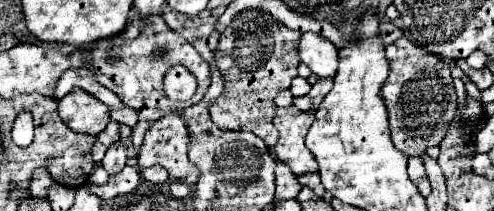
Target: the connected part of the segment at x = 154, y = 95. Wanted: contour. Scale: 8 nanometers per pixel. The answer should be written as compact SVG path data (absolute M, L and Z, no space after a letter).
M171 29L165 31L165 37L163 37L163 43L161 43L161 45L165 45L165 53L163 53L161 57L159 57L159 55L153 55L153 51L147 51L147 53L137 55L137 57L129 57L129 49L127 49L127 45L125 45L121 57L125 57L125 59L129 59L129 61L109 61L109 37L107 37L107 39L101 39L101 41L97 41L97 43L93 43L93 45L87 47L87 51L89 51L89 55L91 55L91 69L93 69L95 77L97 77L97 81L99 81L101 85L105 85L107 89L111 89L113 93L117 93L117 97L119 97L125 105L129 105L129 107L133 107L133 109L137 111L139 121L137 121L137 125L133 127L133 133L131 133L131 141L133 141L133 147L135 147L135 149L141 147L143 135L149 131L149 127L151 127L153 121L161 119L163 115L167 115L167 113L171 113L171 111L177 111L177 109L183 109L183 107L193 105L193 103L189 103L189 101L185 101L185 103L175 103L175 101L171 101L171 99L165 95L165 91L163 91L163 77L167 75L167 71L169 71L173 65L183 65L185 69L189 69L189 71L199 79L199 99L203 99L203 95L207 93L207 89L209 89L209 85L211 85L209 65L207 65L207 63L203 61L203 57L193 49L193 45L189 45L189 43L179 43L177 35L175 35Z

